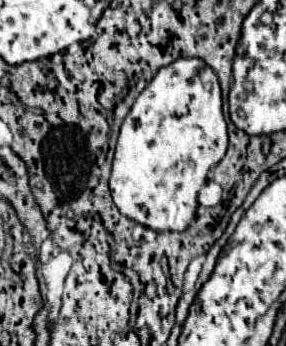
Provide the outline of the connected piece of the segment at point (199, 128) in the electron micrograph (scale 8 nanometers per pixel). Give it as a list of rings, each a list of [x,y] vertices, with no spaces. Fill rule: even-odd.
[[[177,59],[159,69],[121,125],[109,178],[113,203],[125,217],[153,231],[185,231],[197,211],[199,187],[207,181],[209,169],[225,155],[227,139],[227,123],[221,111],[221,89],[213,69],[201,59]]]

